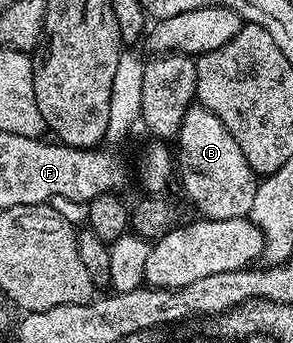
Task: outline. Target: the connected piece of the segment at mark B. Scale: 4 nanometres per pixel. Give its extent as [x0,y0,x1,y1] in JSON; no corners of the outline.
[177,105,260,221]

